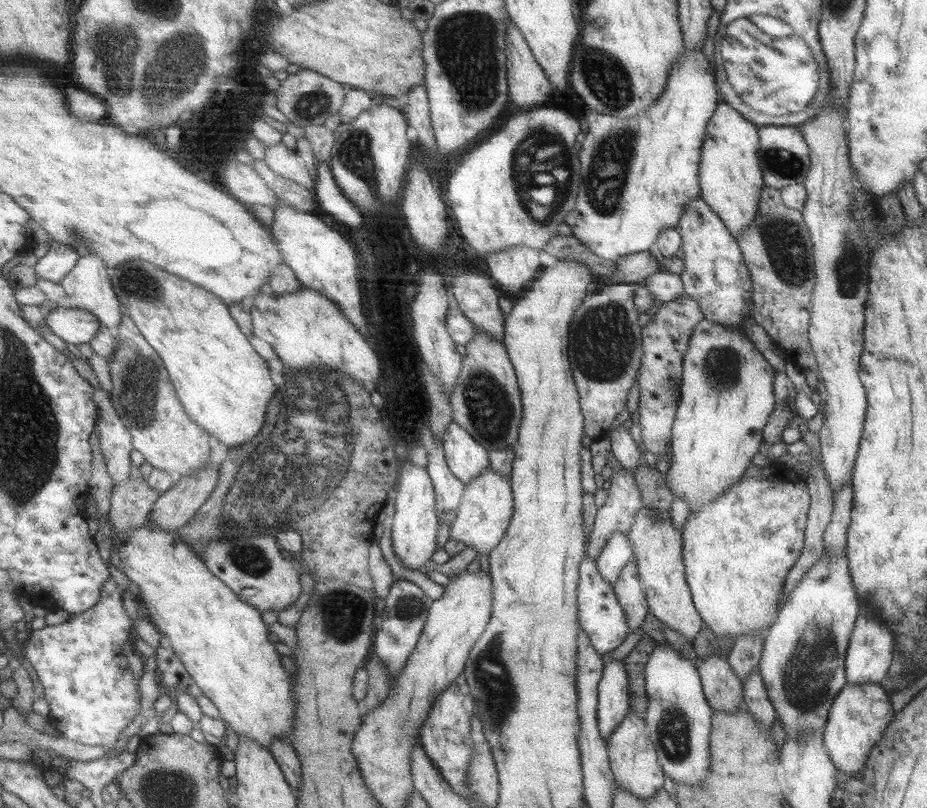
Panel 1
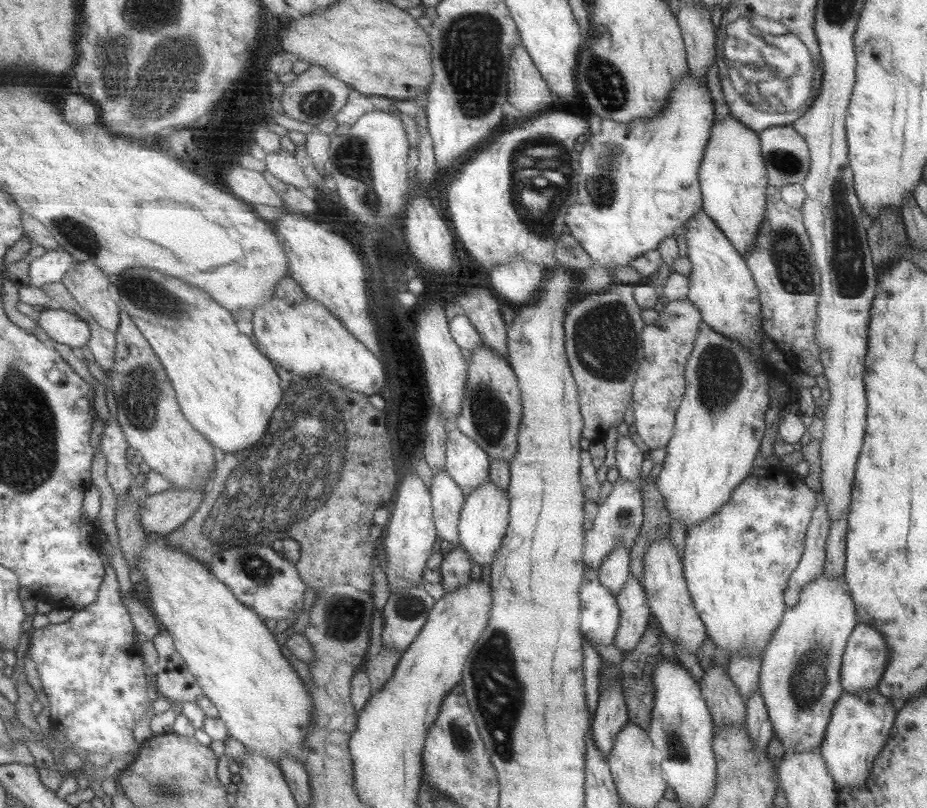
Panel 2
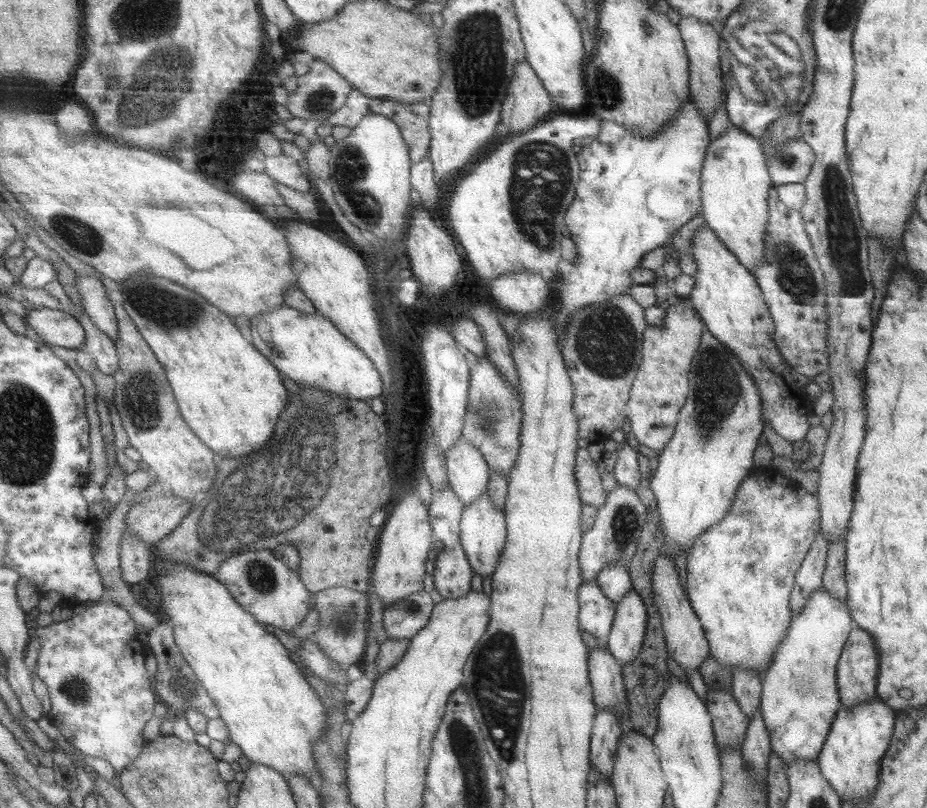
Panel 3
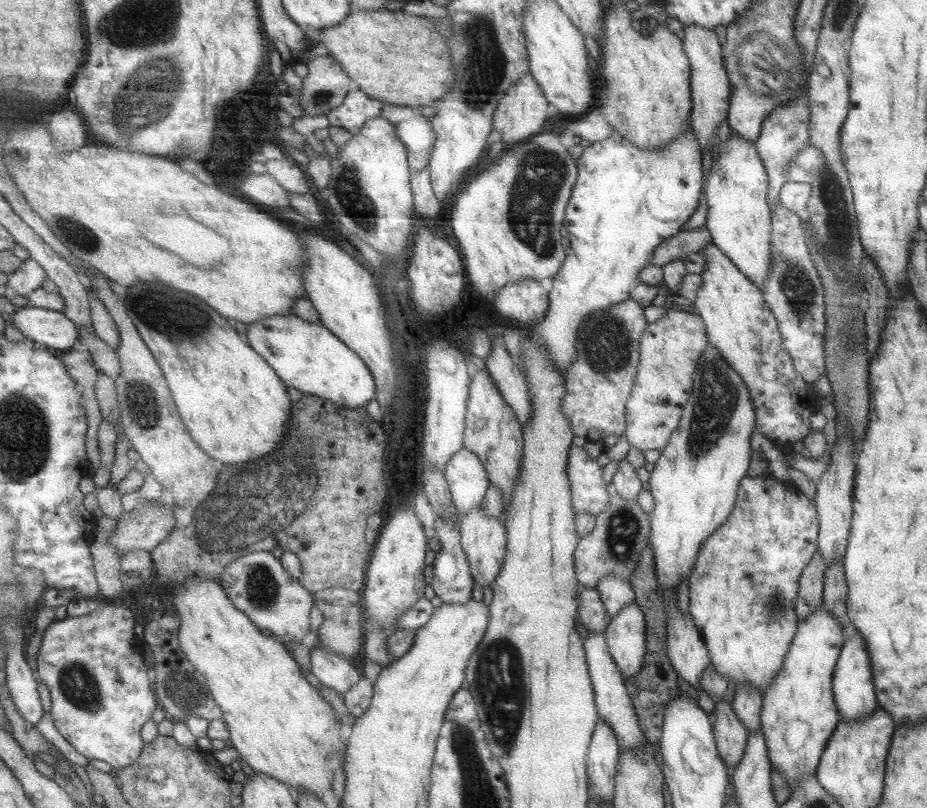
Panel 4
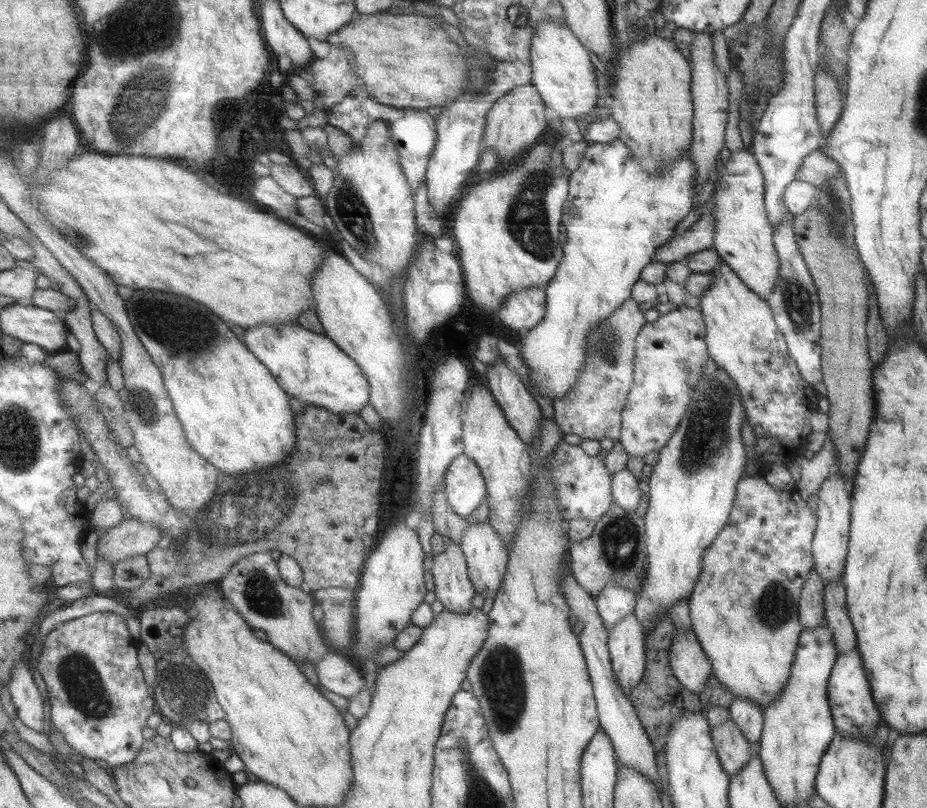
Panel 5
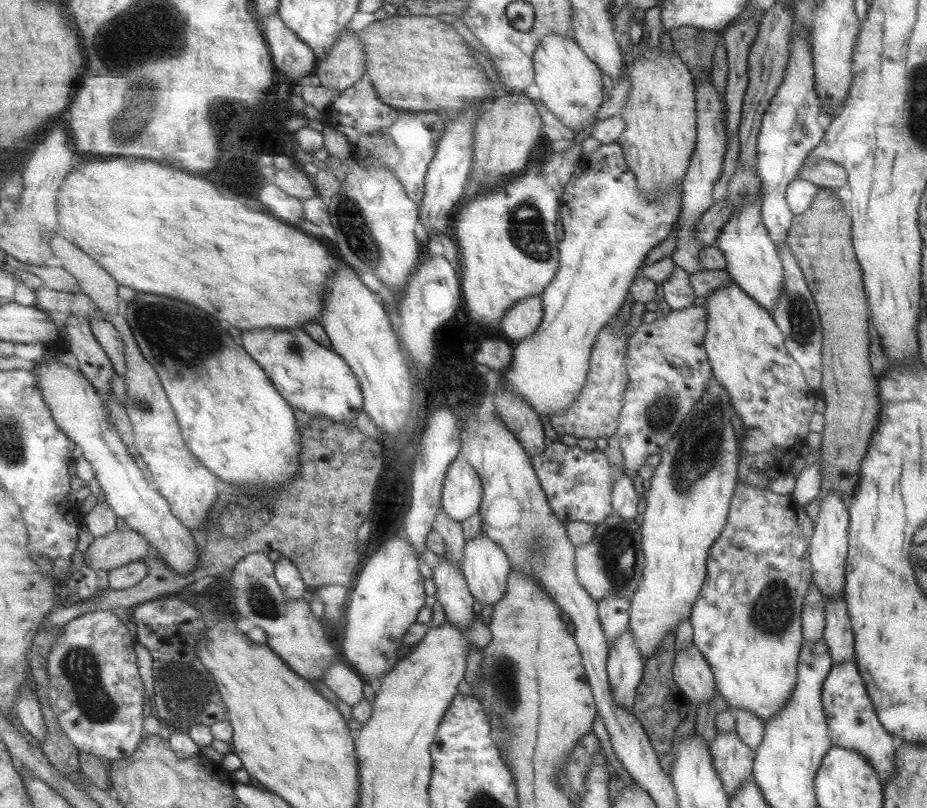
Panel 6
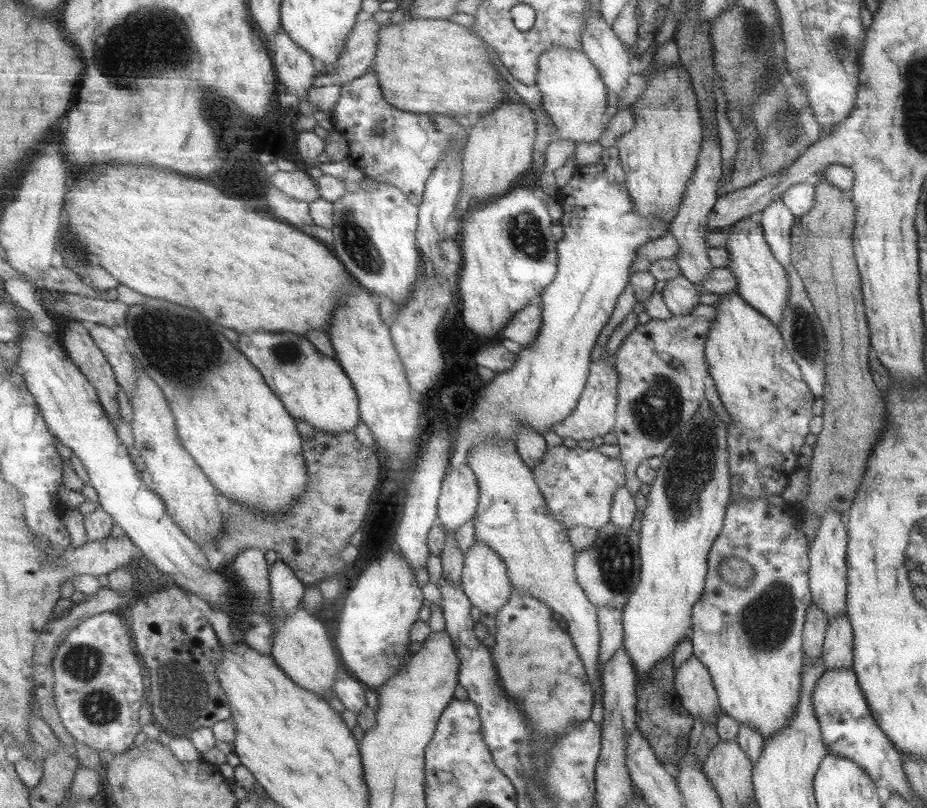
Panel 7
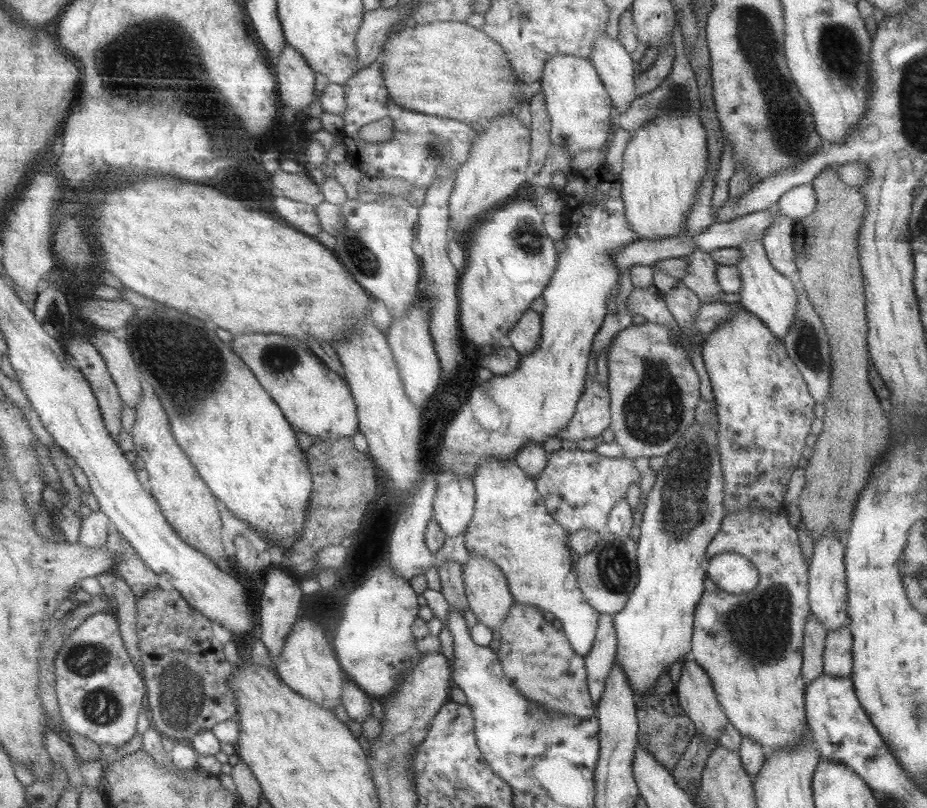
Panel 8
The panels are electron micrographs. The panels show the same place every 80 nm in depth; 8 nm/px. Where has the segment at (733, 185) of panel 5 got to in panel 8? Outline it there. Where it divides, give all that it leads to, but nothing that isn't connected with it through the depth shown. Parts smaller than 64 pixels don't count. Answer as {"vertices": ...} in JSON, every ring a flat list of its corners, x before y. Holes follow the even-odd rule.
{"vertices":[[746,240,736,246,740,250,741,259,736,262,736,269,740,272,740,299,738,304,756,316,777,338,784,338,794,321,796,309,796,291,792,281,779,274,766,259,762,244,756,240]]}

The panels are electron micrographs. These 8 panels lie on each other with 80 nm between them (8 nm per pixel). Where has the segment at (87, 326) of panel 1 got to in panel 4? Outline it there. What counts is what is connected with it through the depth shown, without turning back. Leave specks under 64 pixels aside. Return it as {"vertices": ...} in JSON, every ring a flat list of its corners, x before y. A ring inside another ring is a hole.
{"vertices":[[31,304,9,314,14,326,25,336,57,352,72,350,81,329,63,312]]}

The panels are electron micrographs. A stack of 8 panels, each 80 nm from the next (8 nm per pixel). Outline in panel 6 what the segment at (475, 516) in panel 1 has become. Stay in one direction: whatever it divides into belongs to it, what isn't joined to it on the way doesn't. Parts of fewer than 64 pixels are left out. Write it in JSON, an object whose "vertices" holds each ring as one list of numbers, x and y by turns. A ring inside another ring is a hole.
{"vertices":[[485,533,467,541,462,571,470,593,481,605,494,608,502,600,511,571,510,561,502,547]]}

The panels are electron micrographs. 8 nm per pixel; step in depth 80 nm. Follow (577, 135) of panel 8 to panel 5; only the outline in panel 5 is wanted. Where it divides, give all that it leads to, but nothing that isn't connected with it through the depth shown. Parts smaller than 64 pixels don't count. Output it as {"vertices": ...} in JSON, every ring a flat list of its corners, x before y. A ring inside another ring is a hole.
{"vertices":[[540,20,534,28,530,44,530,65,533,70,531,83,546,103,562,118,581,118,597,105,595,70,589,54,565,24]]}

